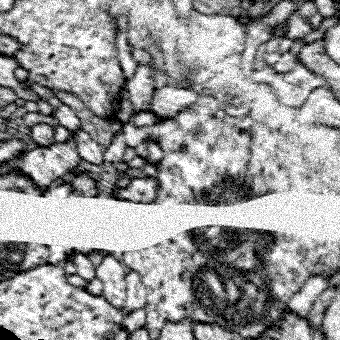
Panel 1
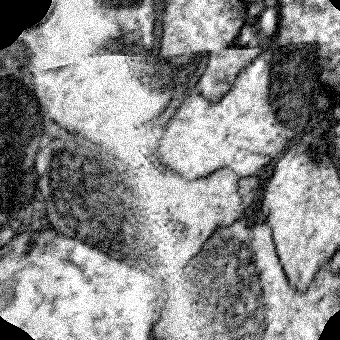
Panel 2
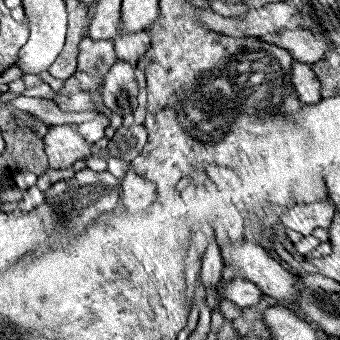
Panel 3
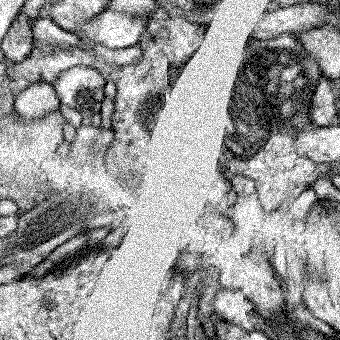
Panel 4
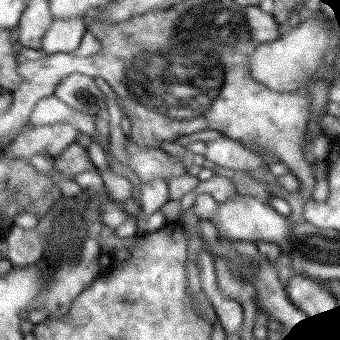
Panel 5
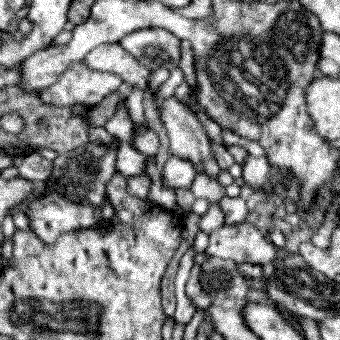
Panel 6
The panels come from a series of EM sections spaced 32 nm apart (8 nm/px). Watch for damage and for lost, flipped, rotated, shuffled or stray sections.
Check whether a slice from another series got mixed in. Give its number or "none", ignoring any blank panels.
2

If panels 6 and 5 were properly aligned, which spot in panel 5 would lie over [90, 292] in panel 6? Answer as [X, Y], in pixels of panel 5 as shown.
[112, 328]

